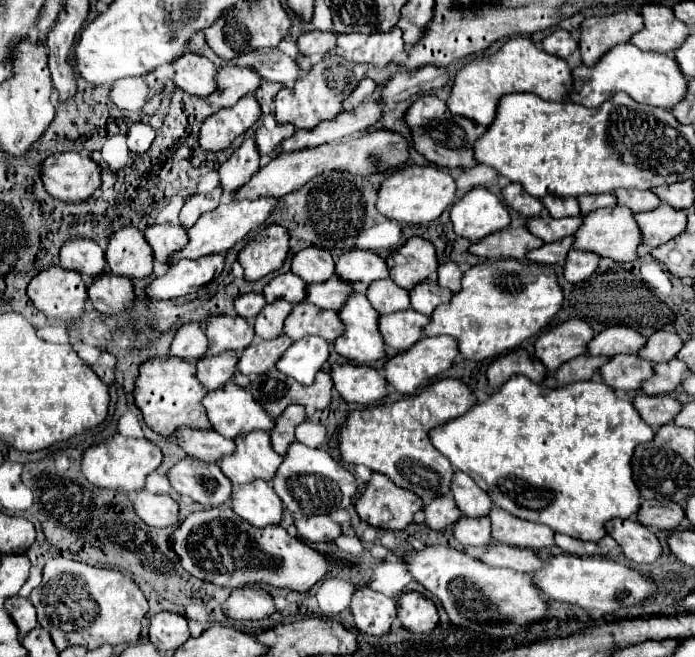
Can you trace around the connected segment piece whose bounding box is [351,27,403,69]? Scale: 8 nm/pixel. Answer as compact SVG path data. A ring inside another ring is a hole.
M395 27L389 33L375 33L369 35L369 39L353 51L355 63L373 63L375 67L385 67L399 51L403 51L403 39L401 29Z

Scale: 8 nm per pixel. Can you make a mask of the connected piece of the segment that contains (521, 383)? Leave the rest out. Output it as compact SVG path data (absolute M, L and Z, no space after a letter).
M513 375L495 395L491 395L487 401L473 405L467 415L461 415L457 419L451 419L449 423L443 423L439 427L435 427L429 433L433 445L437 447L437 451L441 451L447 459L451 459L451 465L457 471L467 473L469 477L473 477L477 481L477 485L487 491L493 499L493 503L525 521L533 521L533 523L543 523L547 527L551 527L557 533L565 533L569 537L581 539L581 541L599 541L605 537L605 523L621 517L627 519L631 515L635 515L641 507L641 493L633 481L633 467L631 467L631 457L637 445L641 443L649 443L653 441L655 433L653 429L639 417L637 409L633 407L633 403L629 399L619 399L615 397L615 391L605 385L603 381L589 381L589 383L573 383L573 387L561 387L561 389L547 389L543 385L537 385L533 381L529 381L529 377L525 375Z

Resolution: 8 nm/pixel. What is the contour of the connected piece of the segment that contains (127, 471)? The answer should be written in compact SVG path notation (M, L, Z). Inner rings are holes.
M113 435L111 439L87 449L83 453L83 463L81 463L81 471L83 475L97 487L103 489L125 489L127 493L134 494L141 489L145 489L145 475L153 473L159 465L161 465L161 449L157 445L153 445L151 441L143 439L131 439L131 437L123 437L123 435Z

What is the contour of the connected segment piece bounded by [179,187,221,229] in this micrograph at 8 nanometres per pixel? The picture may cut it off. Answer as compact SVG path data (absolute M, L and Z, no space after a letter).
M221 187L213 189L211 193L197 193L193 195L181 209L179 213L179 223L185 227L185 229L191 229L193 223L203 215L203 213L209 213L209 211L215 211L219 207L219 197L221 197Z

